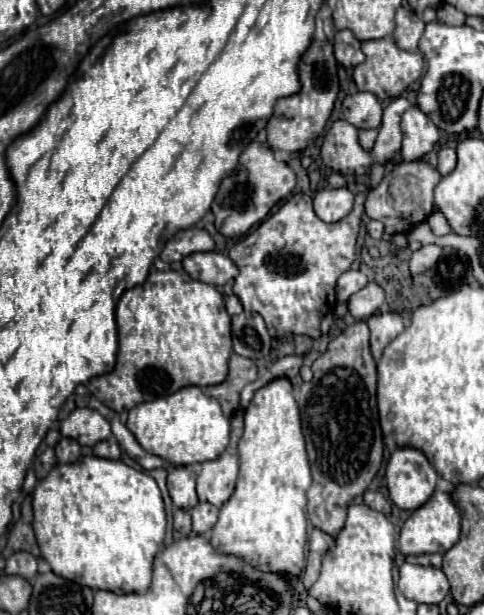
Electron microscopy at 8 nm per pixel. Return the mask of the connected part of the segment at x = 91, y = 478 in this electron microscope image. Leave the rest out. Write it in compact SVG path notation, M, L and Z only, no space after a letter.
M87 456L77 464L55 466L33 492L33 530L41 556L55 574L81 586L145 594L151 584L151 564L165 536L165 510L157 482L119 460Z

